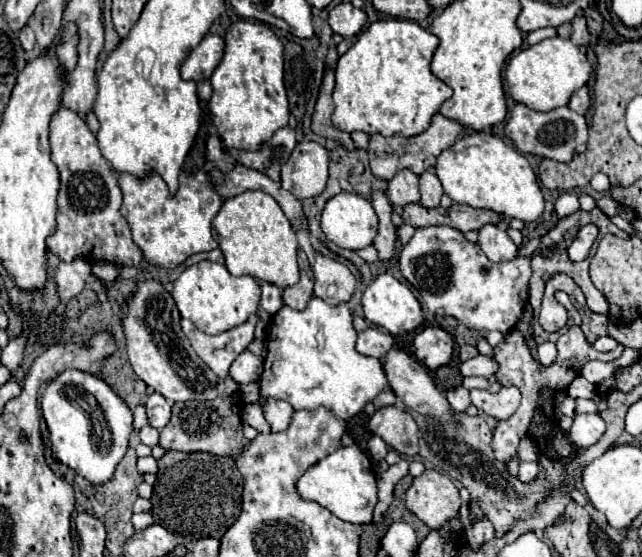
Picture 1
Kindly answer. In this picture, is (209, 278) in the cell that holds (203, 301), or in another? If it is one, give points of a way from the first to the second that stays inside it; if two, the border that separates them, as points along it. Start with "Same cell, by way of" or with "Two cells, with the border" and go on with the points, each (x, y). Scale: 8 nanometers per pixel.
Same cell, by way of (207, 290)

